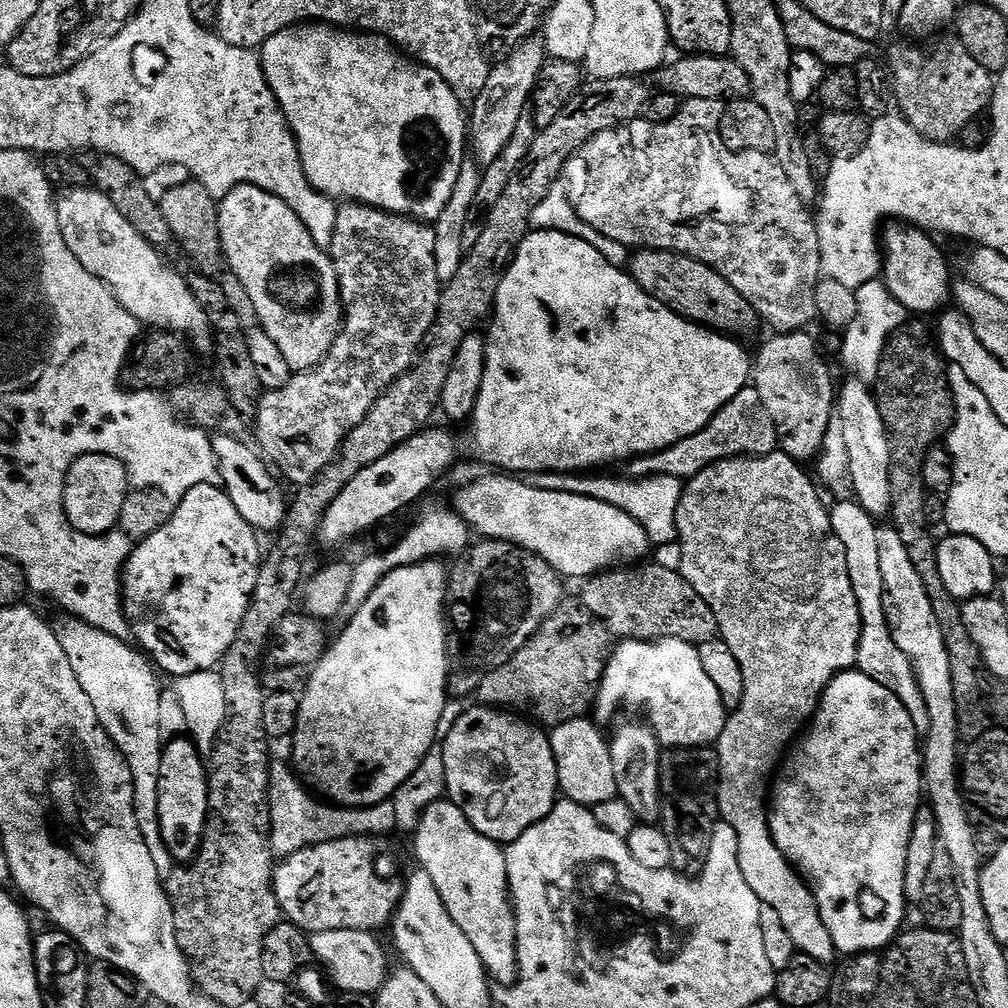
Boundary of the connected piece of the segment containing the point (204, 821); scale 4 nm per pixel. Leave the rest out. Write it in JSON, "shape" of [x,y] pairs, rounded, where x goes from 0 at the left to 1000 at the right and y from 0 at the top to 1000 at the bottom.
{"shape":[[[171,732],[162,739],[155,770],[157,812],[161,835],[165,835],[172,854],[189,855],[198,844],[202,821],[206,818],[207,769],[203,751],[189,733]]]}

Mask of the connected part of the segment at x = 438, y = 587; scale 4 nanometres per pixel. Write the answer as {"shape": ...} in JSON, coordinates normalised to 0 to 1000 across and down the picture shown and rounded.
{"shape":[[[430,554],[422,556],[420,560],[399,562],[387,569],[383,569],[383,573],[379,573],[379,577],[375,577],[375,581],[367,589],[367,593],[363,593],[363,597],[359,597],[359,601],[353,607],[348,608],[346,615],[349,616],[338,625],[337,632],[334,635],[332,632],[326,638],[321,652],[313,656],[309,664],[309,667],[311,667],[310,672],[306,675],[306,684],[300,687],[298,690],[294,724],[288,731],[291,754],[289,754],[289,757],[292,759],[293,765],[310,782],[313,783],[312,781],[313,781],[318,786],[316,789],[330,799],[338,802],[362,802],[363,800],[371,800],[380,794],[389,794],[395,782],[415,764],[415,760],[419,759],[420,753],[427,748],[428,741],[435,736],[433,725],[438,722],[439,704],[446,695],[446,689],[444,689],[446,632],[442,622],[442,608],[440,606],[440,594],[444,592],[445,564],[443,563],[439,563],[437,560],[439,559],[436,555]]]}

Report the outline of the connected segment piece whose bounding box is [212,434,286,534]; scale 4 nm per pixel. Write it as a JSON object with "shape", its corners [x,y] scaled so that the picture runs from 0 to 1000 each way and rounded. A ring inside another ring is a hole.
{"shape":[[[218,431],[210,433],[210,445],[214,451],[214,460],[218,464],[220,483],[228,498],[232,498],[232,506],[236,506],[236,510],[240,510],[240,514],[244,514],[244,518],[254,525],[255,529],[273,529],[282,519],[284,507],[284,492],[282,496],[277,482],[274,481],[275,473],[268,467],[263,453],[249,439],[241,440],[230,433],[216,432]]]}

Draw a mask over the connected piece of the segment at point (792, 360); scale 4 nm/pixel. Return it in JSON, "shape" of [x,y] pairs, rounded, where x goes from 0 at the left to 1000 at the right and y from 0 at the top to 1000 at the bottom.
{"shape":[[[795,327],[763,332],[754,350],[751,353],[749,350],[744,374],[770,424],[773,447],[791,458],[809,457],[814,451],[821,424],[827,421],[827,402],[831,396],[830,382],[825,382],[825,369],[817,358],[818,350],[804,330]]]}

